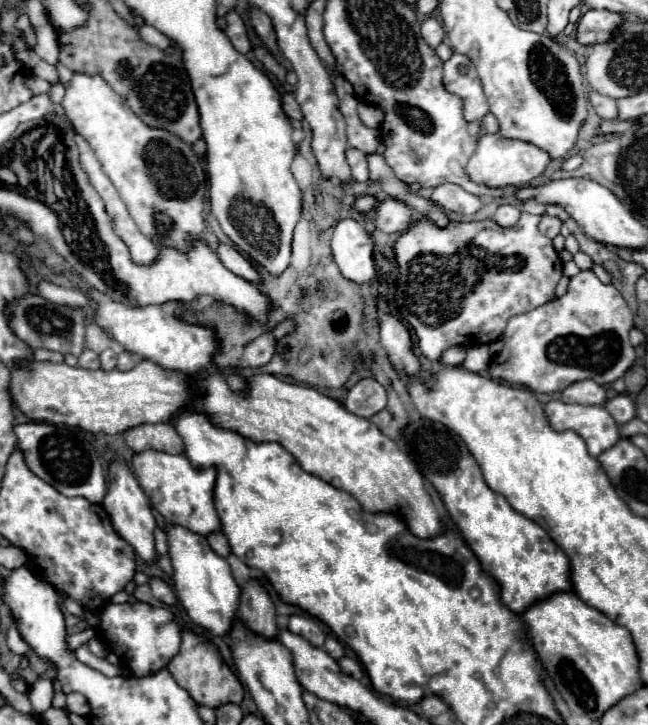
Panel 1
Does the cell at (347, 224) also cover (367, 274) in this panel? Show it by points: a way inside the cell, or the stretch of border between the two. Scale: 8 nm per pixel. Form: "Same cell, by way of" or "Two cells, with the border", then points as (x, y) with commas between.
Same cell, by way of (345, 240)

